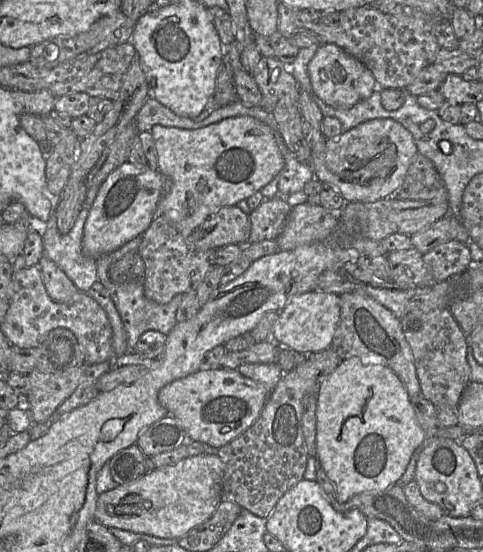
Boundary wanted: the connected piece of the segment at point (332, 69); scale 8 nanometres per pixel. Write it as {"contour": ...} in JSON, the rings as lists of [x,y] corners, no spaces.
{"contour":[[[323,44],[318,47],[308,65],[308,73],[313,93],[326,104],[348,109],[359,101],[369,98],[377,88],[371,71],[358,59],[335,44]]]}

